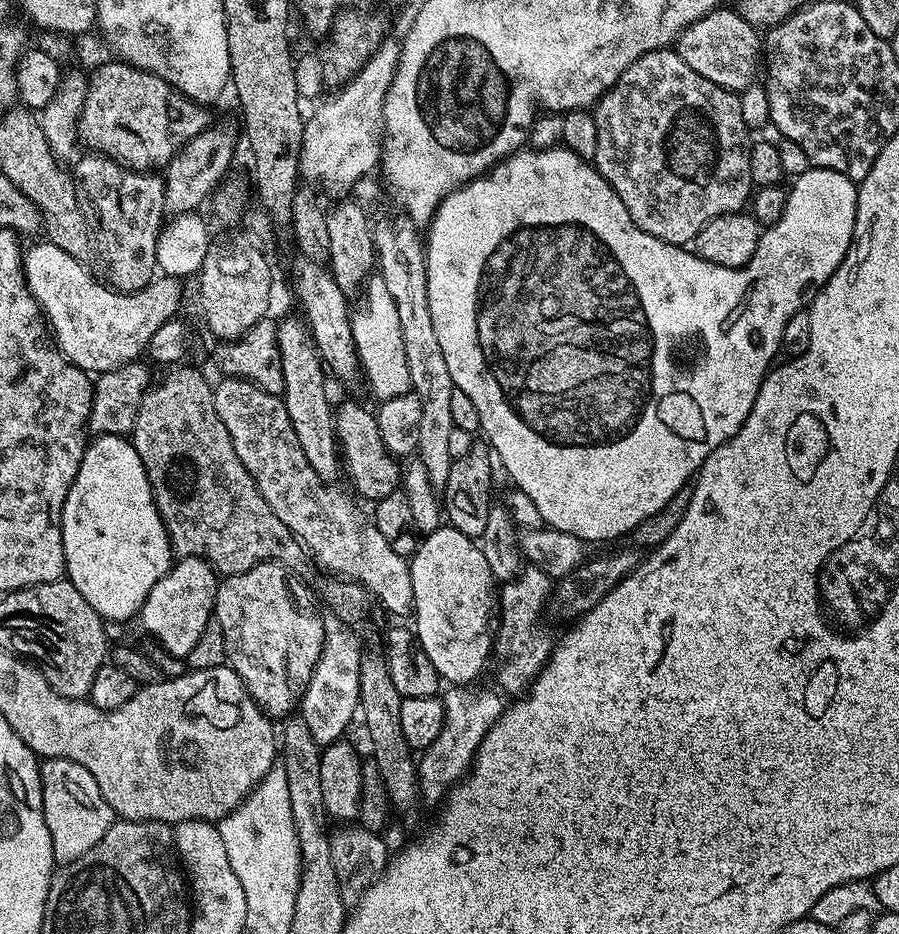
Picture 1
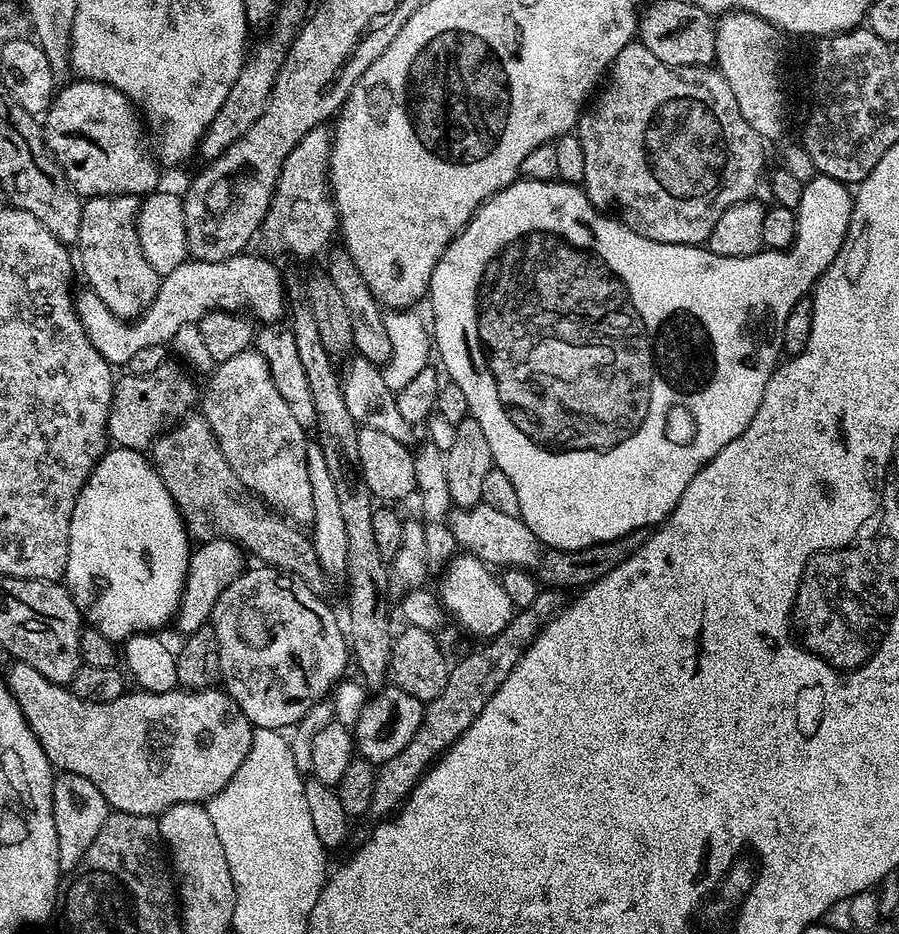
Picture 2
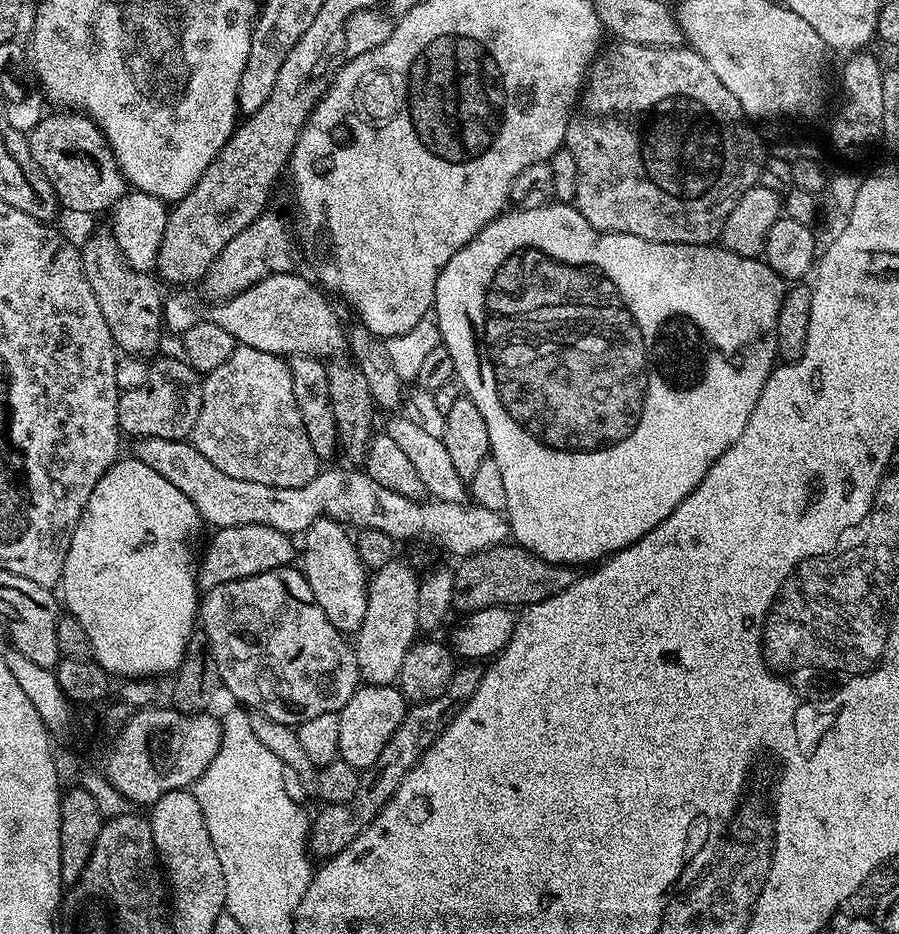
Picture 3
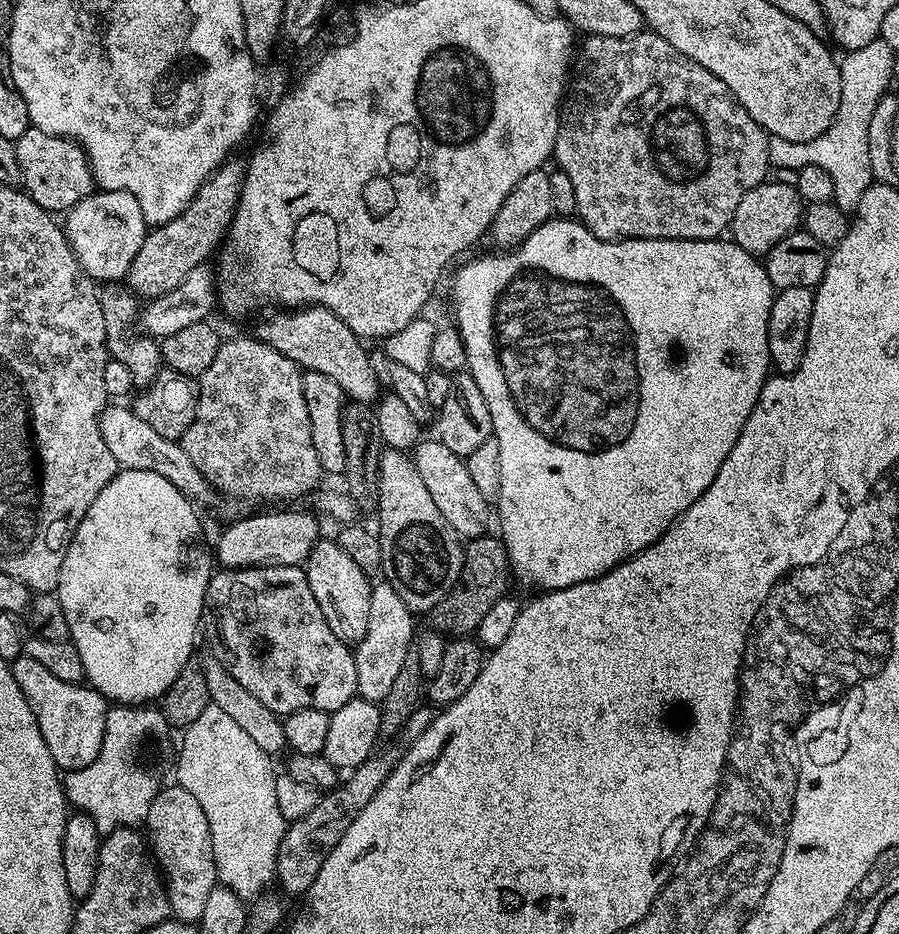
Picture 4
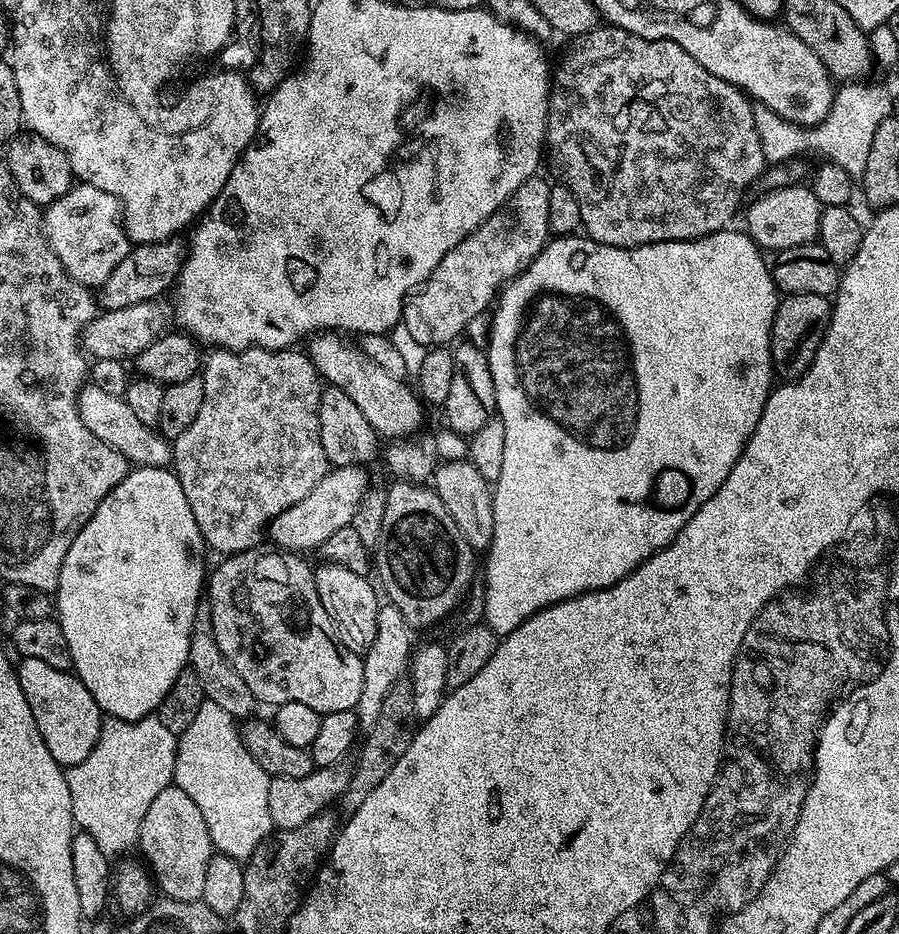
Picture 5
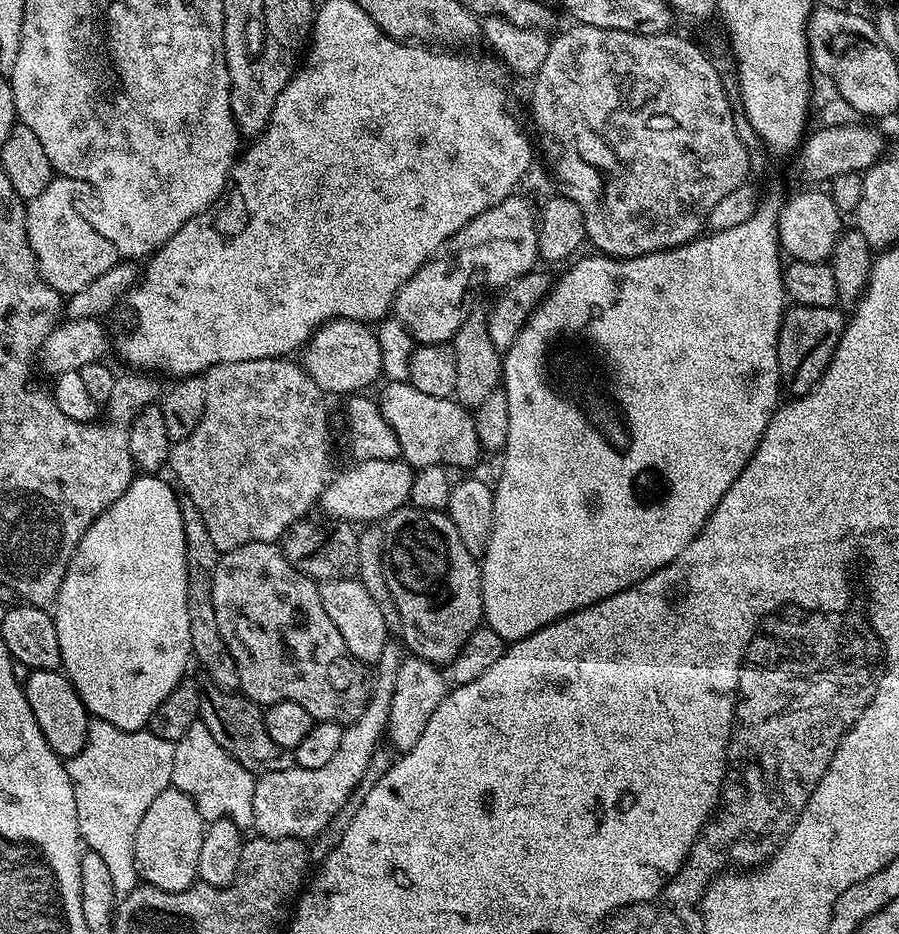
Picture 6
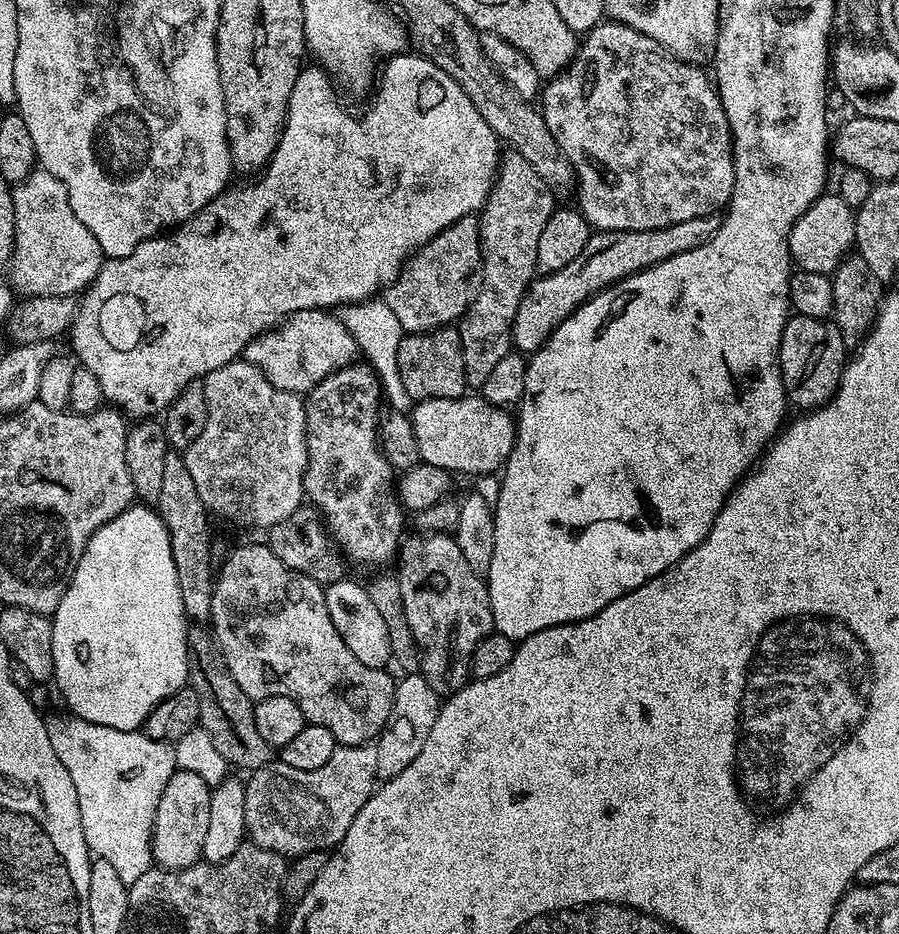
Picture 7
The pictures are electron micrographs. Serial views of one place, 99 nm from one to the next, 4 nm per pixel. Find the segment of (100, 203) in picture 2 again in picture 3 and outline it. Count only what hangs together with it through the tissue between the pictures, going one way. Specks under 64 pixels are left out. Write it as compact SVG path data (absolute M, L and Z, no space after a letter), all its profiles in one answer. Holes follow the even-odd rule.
M108 230L94 233L82 244L80 260L84 264L90 290L94 290L94 298L98 298L102 318L106 318L106 326L110 326L117 349L129 356L147 357L147 352L154 351L160 344L164 322L165 297L160 296L161 285L157 277L131 268Z

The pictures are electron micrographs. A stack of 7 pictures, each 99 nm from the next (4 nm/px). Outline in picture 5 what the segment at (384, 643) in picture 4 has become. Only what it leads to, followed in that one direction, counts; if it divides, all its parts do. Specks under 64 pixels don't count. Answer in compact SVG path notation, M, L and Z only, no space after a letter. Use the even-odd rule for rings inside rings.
M387 602L381 603L378 610L378 634L374 634L374 643L370 650L363 653L364 669L362 670L362 698L358 698L355 706L356 722L361 729L374 726L378 713L382 711L382 698L390 694L390 686L394 686L409 671L414 651L412 644L413 629L408 627L406 618L402 618L402 610Z

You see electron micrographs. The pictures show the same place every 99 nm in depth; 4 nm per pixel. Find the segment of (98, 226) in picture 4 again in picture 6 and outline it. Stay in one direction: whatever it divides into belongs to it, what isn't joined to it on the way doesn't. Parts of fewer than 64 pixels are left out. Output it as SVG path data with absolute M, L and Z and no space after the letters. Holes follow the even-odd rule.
M57 175L38 194L38 198L27 201L24 213L26 214L26 234L30 246L34 250L36 269L40 277L54 290L58 290L65 297L74 295L85 286L90 286L94 278L106 274L118 263L114 246L98 234L92 225L91 219L76 209L77 181L68 176Z

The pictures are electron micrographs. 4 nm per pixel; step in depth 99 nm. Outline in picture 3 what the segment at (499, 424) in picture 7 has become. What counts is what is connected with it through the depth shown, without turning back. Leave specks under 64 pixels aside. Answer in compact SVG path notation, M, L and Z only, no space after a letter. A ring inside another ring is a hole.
M291 271L267 276L230 299L213 303L206 316L207 323L222 326L226 334L235 338L237 345L281 358L339 357L343 353L340 351L346 348L345 325L340 325L331 302L327 300L329 297L311 279L308 281L306 277L296 275Z

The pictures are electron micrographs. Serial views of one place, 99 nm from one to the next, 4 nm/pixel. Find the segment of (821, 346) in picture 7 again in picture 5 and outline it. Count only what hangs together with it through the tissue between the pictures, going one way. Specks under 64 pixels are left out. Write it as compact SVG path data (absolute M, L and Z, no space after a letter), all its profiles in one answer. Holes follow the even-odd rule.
M787 294L777 303L772 323L770 354L772 371L781 381L798 379L812 365L831 317L832 300L822 294Z

